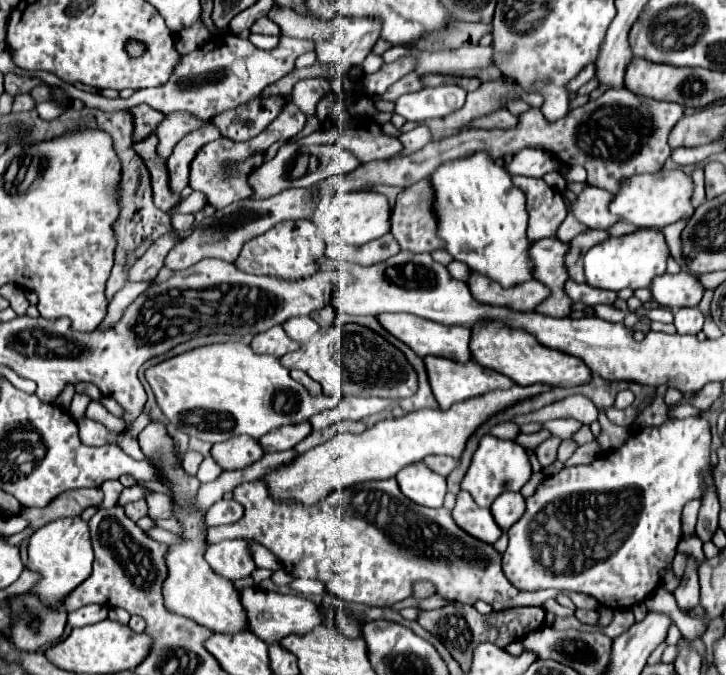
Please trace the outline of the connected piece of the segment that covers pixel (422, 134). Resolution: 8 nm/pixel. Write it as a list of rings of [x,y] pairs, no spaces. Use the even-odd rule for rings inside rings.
[[[419,126],[419,128],[415,128],[415,130],[407,132],[407,134],[401,134],[399,140],[405,146],[405,150],[399,156],[407,156],[407,154],[413,154],[415,150],[421,150],[427,142],[431,142],[431,134],[429,134],[429,130],[425,126]]]

